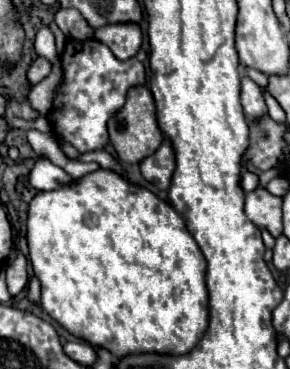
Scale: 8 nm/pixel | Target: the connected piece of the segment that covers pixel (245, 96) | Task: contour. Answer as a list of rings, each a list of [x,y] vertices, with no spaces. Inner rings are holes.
[[[242,76],[240,98],[242,98],[242,108],[244,108],[244,114],[248,120],[258,120],[262,114],[266,114],[266,102],[264,102],[262,90],[248,76]]]

